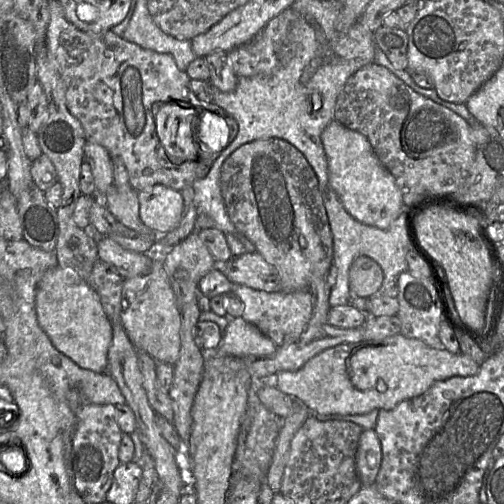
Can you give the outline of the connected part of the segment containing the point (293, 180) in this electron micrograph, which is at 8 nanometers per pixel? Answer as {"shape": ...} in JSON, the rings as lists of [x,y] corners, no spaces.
{"shape":[[[280,138],[259,139],[243,144],[224,162],[220,172],[220,187],[227,213],[236,229],[246,238],[248,238],[255,246],[256,251],[259,252],[263,258],[277,270],[281,284],[281,291],[279,292],[293,292],[308,289],[312,272],[329,271],[333,263],[333,236],[331,233],[329,220],[322,194],[319,189],[317,176],[307,159],[296,147],[286,140]]]}

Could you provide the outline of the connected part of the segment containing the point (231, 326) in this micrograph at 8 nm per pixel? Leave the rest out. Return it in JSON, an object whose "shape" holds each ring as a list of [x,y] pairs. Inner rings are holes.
{"shape":[[[242,317],[230,318],[230,322],[225,330],[220,344],[213,352],[205,353],[205,360],[208,355],[221,354],[237,357],[260,357],[273,354],[278,346],[257,327],[247,322]]]}

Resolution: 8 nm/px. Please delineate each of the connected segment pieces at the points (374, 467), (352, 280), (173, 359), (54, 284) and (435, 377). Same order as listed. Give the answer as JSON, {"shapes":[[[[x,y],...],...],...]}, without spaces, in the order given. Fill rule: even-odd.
{"shapes":[[[[366,429],[360,435],[356,451],[356,468],[361,486],[375,483],[382,459],[381,444],[374,429]]],[[[362,255],[352,262],[349,269],[349,288],[352,295],[370,298],[383,284],[383,271],[372,258]]],[[[153,253],[153,255],[153,264],[148,273],[126,278],[123,281],[121,324],[129,340],[138,351],[148,353],[157,362],[174,365],[178,361],[181,350],[181,314],[162,261],[162,255],[160,253]]],[[[55,266],[42,276],[36,291],[37,320],[53,346],[82,368],[107,372],[112,324],[98,293],[71,268]]],[[[396,334],[383,339],[341,343],[327,348],[295,371],[279,371],[273,376],[275,386],[292,398],[302,402],[311,412],[320,414],[359,415],[372,410],[390,410],[400,402],[426,392],[435,382],[454,376],[473,376],[480,365],[470,357],[453,354],[444,348],[428,346],[423,341]]]]}

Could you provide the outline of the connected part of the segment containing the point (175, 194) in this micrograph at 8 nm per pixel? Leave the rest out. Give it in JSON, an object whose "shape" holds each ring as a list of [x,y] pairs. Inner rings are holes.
{"shape":[[[164,185],[137,192],[139,217],[156,234],[175,229],[184,211],[183,193]]]}

